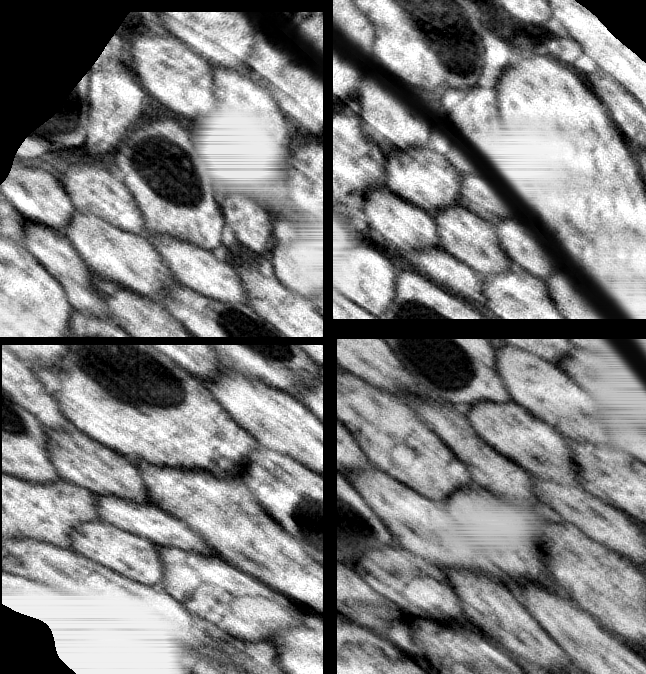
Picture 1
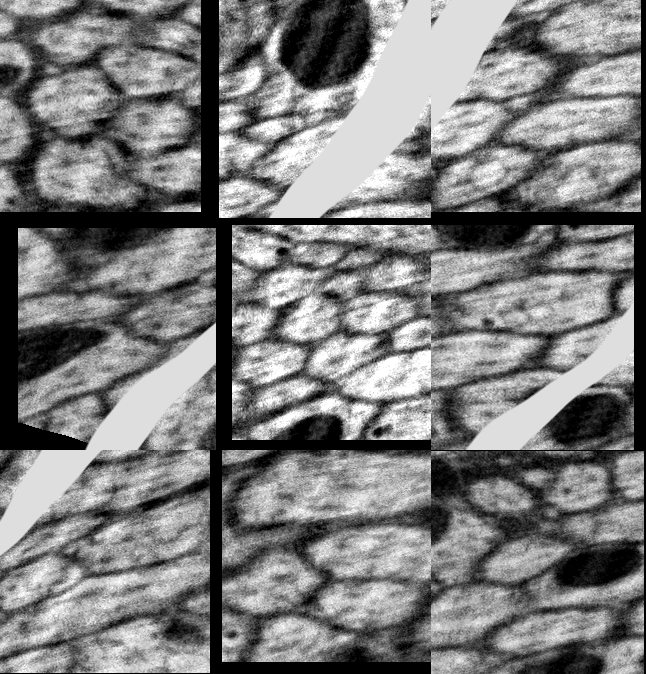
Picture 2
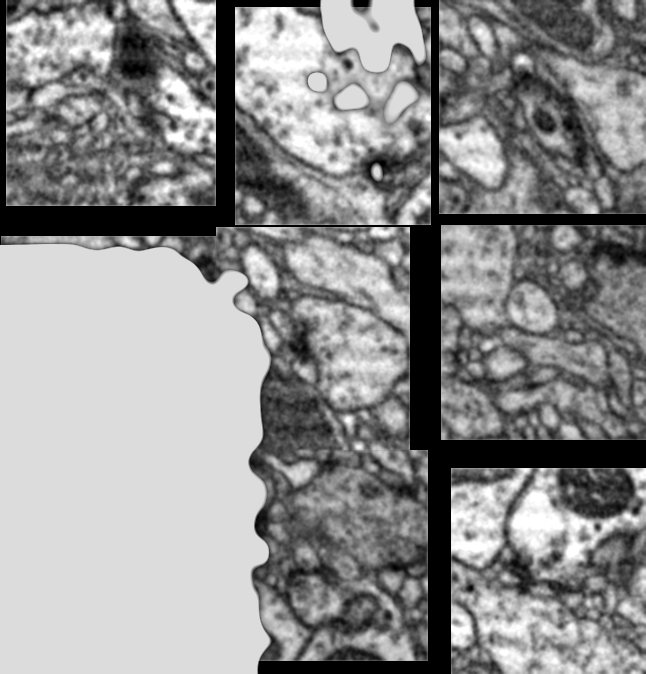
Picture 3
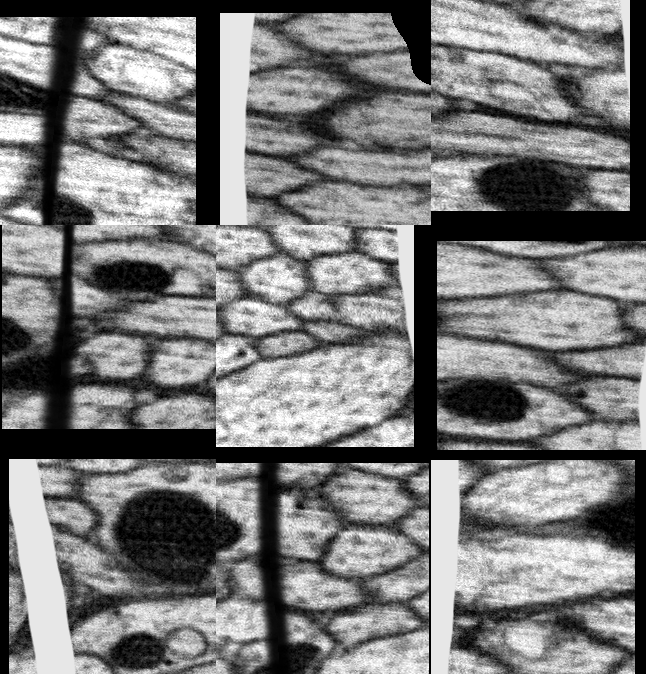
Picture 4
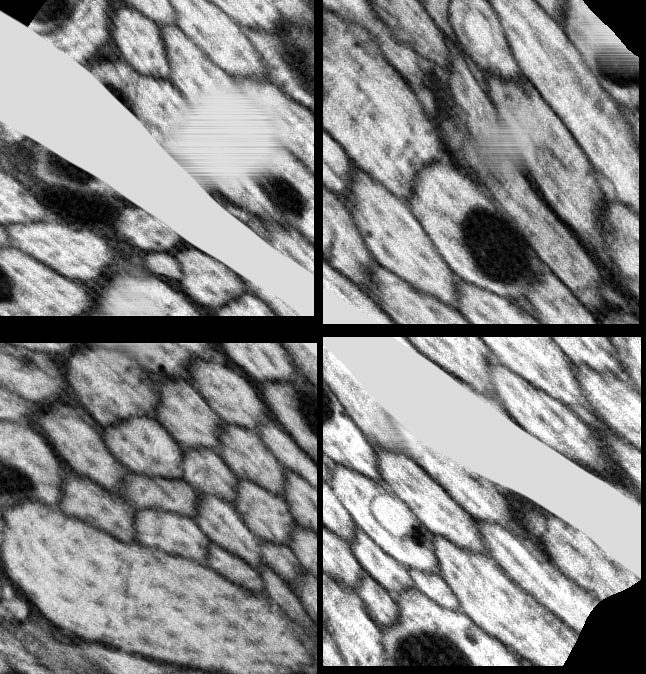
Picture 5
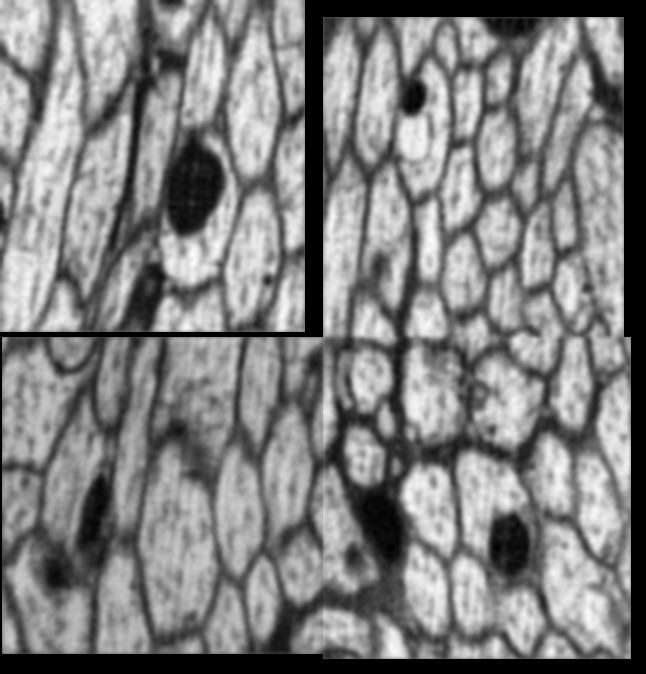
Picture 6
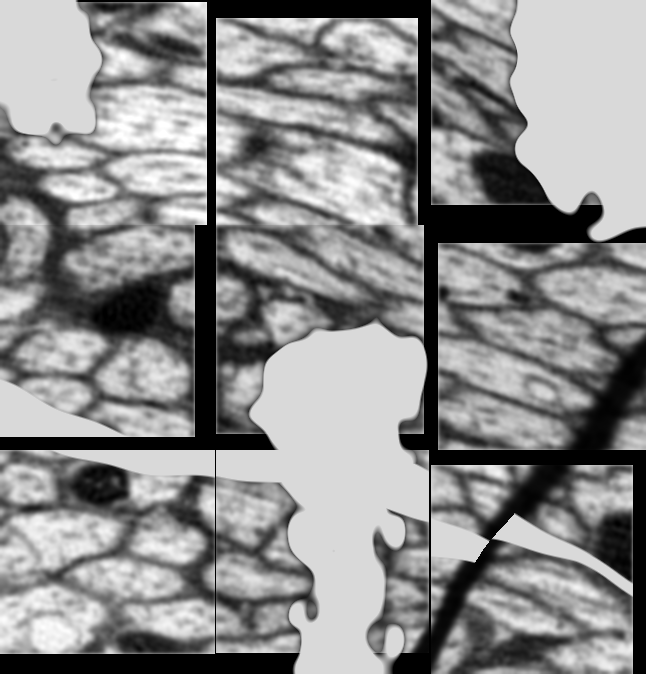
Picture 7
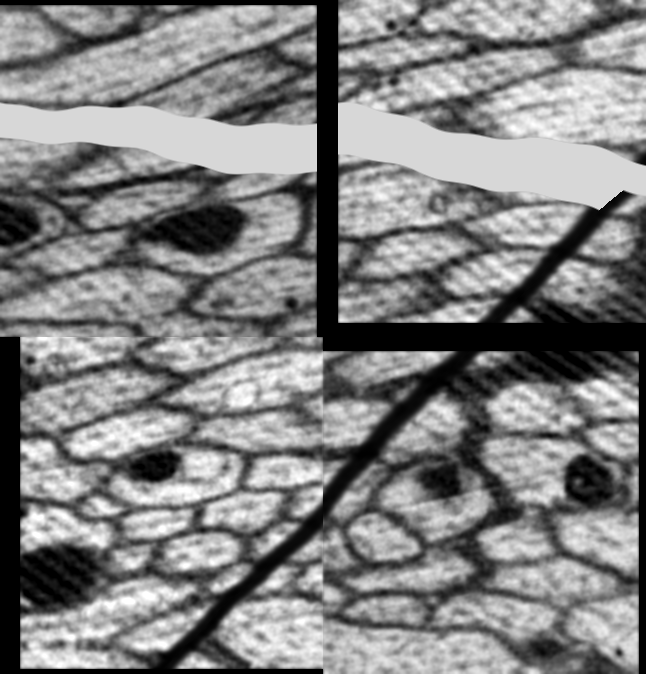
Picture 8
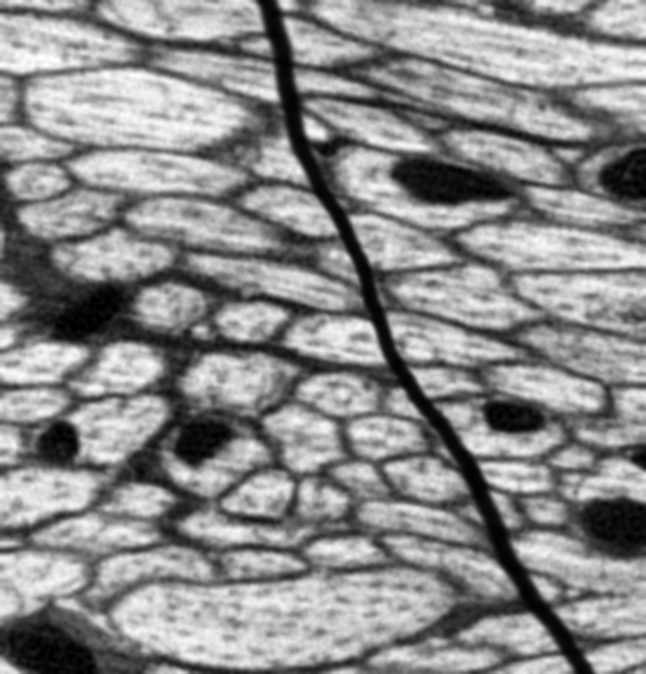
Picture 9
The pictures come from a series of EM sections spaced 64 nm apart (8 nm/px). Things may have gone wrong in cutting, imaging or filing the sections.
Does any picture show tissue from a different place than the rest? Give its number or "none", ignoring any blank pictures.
3

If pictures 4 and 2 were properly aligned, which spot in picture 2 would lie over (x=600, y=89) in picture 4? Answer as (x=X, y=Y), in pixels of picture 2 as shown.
(x=282, y=501)

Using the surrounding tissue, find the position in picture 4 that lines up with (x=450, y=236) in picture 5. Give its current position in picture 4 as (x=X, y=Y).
(x=489, y=204)

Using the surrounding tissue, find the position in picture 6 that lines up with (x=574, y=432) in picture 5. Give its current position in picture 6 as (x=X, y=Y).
(x=288, y=24)

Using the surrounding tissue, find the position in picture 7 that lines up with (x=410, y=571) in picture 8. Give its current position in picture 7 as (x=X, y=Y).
(x=278, y=576)

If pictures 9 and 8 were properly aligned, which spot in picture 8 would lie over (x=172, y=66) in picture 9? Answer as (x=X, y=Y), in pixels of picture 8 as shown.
(x=519, y=67)

